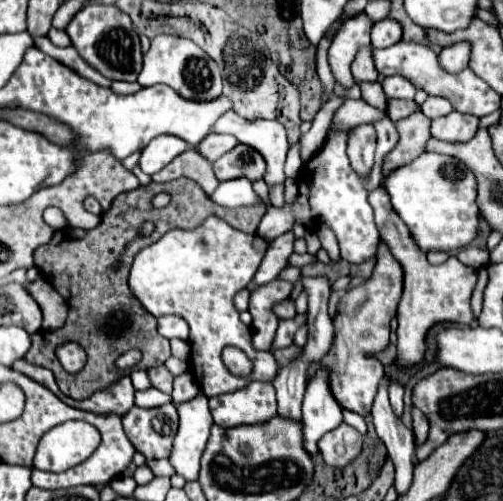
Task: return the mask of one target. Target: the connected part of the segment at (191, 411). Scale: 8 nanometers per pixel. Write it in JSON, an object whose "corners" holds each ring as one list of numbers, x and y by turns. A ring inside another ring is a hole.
{"corners":[[199,393,191,401,177,405,177,411,179,431,173,441,169,463,173,465,177,475,193,481,199,475,199,459,209,439,209,427,213,425,213,417,207,405,207,397,203,393]]}

